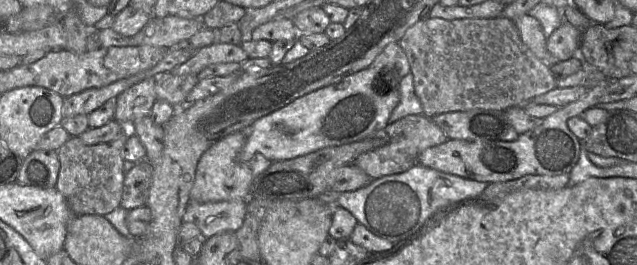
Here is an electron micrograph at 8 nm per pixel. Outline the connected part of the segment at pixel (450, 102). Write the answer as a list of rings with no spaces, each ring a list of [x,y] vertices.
[[[426,16],[405,32],[399,44],[410,64],[414,92],[420,100],[423,114],[429,118],[445,112],[474,109],[505,111],[557,87],[550,66],[524,44],[514,21],[508,18],[446,20]]]

